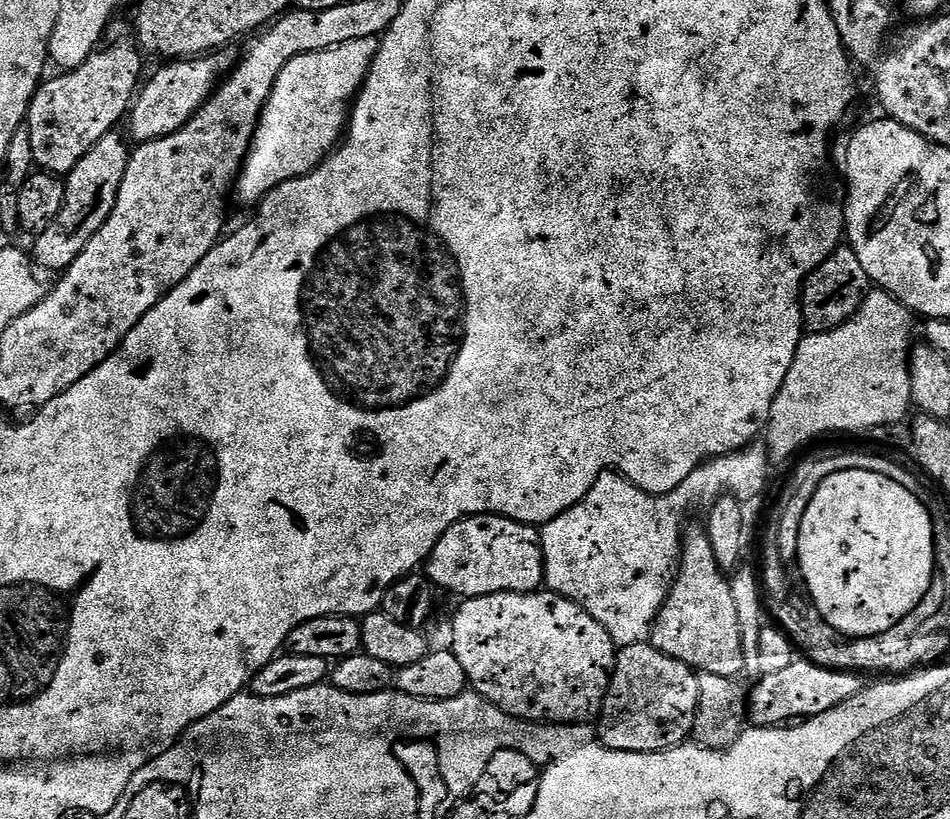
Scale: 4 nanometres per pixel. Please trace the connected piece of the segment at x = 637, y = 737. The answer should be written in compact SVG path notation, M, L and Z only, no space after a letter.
M651 643L619 649L616 669L598 717L598 735L615 752L661 752L685 743L691 737L694 714L698 710L698 675L682 662L662 654Z

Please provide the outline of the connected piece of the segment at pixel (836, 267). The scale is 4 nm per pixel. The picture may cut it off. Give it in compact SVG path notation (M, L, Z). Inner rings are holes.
M851 246L837 248L804 282L804 290L800 293L800 309L804 315L805 329L809 333L829 332L842 326L862 306L872 287L872 279L866 274L862 262L858 262L858 254L854 254Z

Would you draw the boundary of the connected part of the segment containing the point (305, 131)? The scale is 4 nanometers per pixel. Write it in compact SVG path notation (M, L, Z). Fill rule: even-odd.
M358 38L358 42L346 42L337 48L295 56L284 67L282 74L278 74L278 82L274 82L274 90L260 115L252 139L252 148L248 152L248 157L244 159L240 175L236 178L234 192L237 197L240 195L242 203L259 205L260 201L279 184L310 174L325 158L332 155L345 135L350 115L350 101L368 77L368 71L379 48L380 40L377 38Z

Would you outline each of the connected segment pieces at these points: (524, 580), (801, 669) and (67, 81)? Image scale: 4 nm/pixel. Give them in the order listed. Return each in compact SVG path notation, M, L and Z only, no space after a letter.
M468 516L438 538L426 561L426 575L437 589L449 588L459 598L537 591L544 584L544 551L539 531L505 516Z
M804 658L793 660L790 666L786 666L786 670L778 670L778 674L763 674L759 679L752 692L750 688L746 708L751 723L761 728L787 725L796 721L799 715L810 717L822 714L854 698L862 687L859 675L822 668Z
M120 18L113 19L110 28L113 33L116 31L116 37L112 41L109 39L107 43L92 52L90 58L82 62L82 66L61 71L56 74L60 76L54 77L53 80L45 79L36 89L28 107L26 133L28 132L28 148L32 151L32 160L39 171L52 172L61 178L67 176L70 170L74 170L74 166L78 166L78 158L82 158L82 154L90 151L94 142L98 142L98 138L113 131L117 127L116 123L119 120L121 123L132 107L133 99L145 75L143 60L145 57L138 47L135 35L130 34L129 29L128 32L124 29Z

